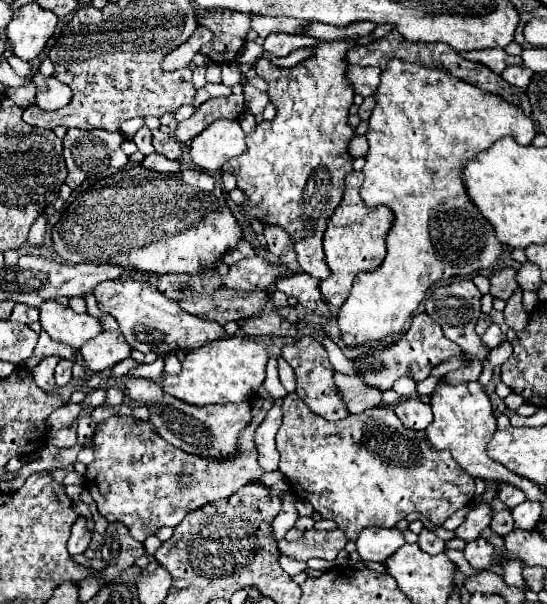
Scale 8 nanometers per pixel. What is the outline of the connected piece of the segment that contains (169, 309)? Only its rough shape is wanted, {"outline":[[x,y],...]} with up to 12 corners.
{"outline":[[105,281],[99,309],[163,357],[225,335],[147,281]]}

